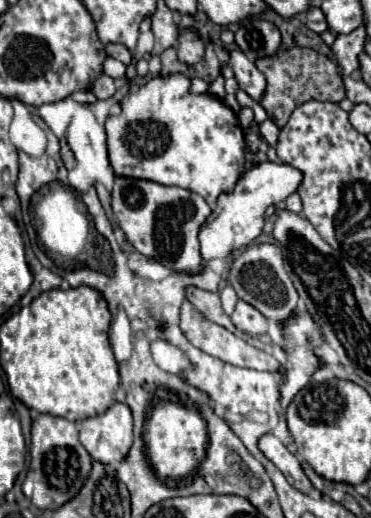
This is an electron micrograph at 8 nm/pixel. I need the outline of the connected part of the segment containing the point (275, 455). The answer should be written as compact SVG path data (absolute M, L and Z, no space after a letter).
M265 434L259 440L259 450L285 474L285 478L289 480L289 484L293 484L297 490L309 494L313 490L309 478L305 476L305 472L301 470L301 464L297 460L295 454L291 454L279 438L275 438L273 434Z

